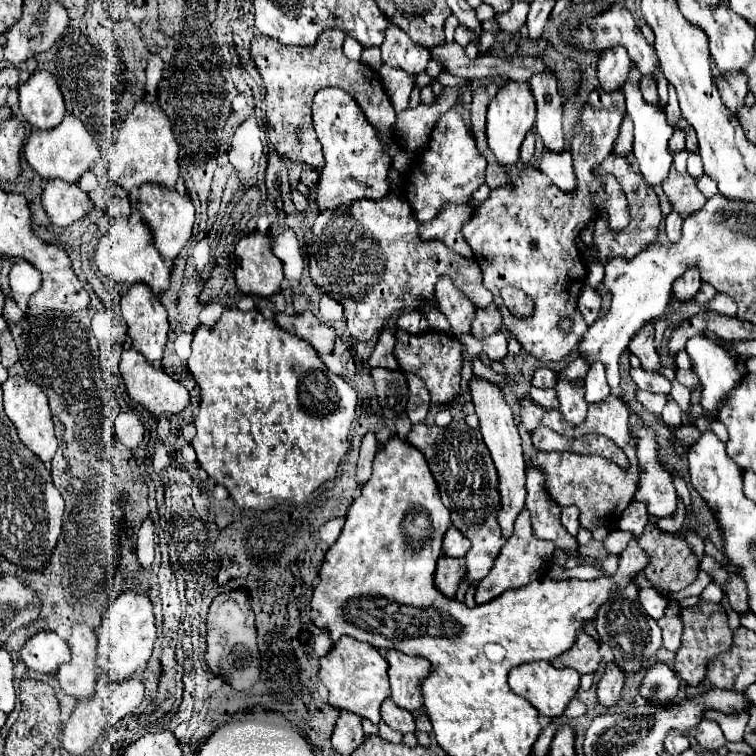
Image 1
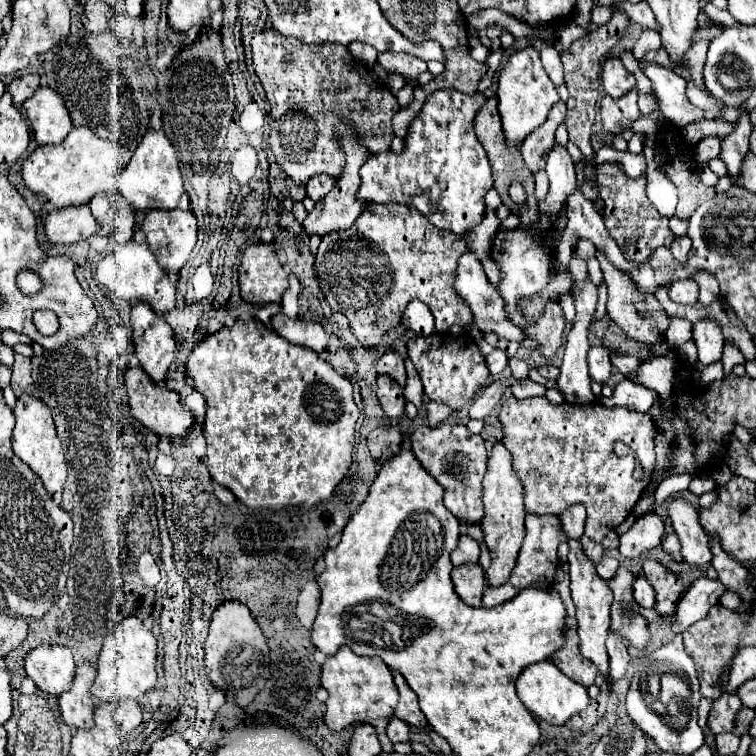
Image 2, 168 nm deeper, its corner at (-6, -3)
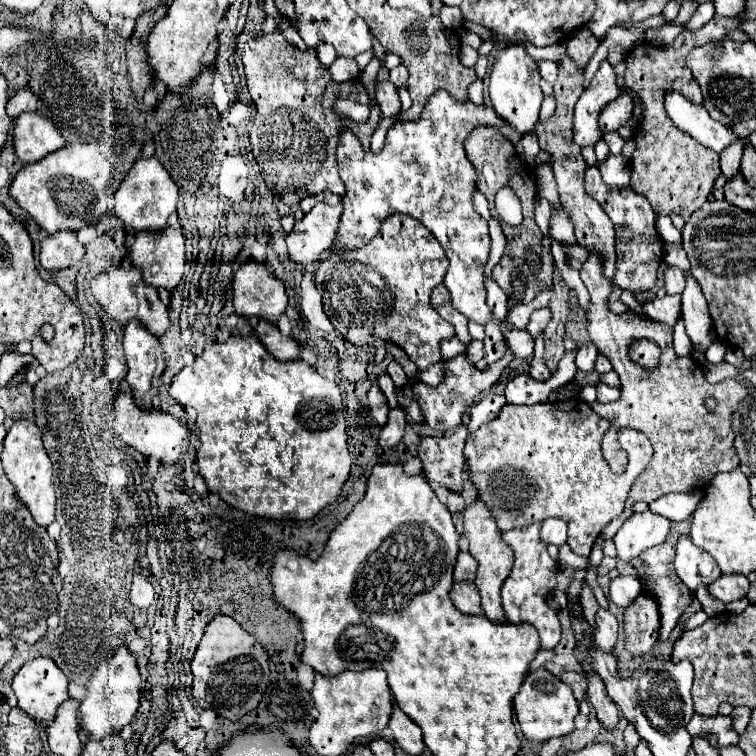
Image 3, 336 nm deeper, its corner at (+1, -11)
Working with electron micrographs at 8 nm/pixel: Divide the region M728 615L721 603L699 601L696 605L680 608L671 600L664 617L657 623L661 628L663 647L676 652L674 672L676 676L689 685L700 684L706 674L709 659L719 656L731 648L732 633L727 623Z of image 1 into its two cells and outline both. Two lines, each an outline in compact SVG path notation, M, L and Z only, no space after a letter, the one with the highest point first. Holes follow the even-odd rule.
M671 600L664 617L657 621L662 632L663 647L671 652L678 651L681 645L682 624L679 615L680 607Z
M700 600L696 605L680 608L679 618L682 624L682 636L681 645L675 655L674 672L687 684L697 685L705 677L709 659L731 648L734 633L729 629L728 615L721 603Z

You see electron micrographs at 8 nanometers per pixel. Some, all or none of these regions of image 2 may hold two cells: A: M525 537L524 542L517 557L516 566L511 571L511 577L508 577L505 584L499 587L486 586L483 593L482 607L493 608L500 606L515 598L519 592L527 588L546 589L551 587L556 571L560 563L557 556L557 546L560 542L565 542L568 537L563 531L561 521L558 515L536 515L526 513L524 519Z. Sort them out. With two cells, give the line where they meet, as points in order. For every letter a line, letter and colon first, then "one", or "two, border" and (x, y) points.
A: one

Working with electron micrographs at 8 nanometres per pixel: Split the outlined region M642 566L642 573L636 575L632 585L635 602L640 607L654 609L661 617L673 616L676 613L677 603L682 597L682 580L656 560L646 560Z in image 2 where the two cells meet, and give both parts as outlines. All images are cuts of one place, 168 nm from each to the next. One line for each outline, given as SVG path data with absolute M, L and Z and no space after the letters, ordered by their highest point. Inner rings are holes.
M646 560L642 566L642 573L655 590L655 612L661 617L673 616L682 597L682 580L656 560Z
M643 573L636 575L632 589L635 602L640 607L654 609L655 590L653 590Z

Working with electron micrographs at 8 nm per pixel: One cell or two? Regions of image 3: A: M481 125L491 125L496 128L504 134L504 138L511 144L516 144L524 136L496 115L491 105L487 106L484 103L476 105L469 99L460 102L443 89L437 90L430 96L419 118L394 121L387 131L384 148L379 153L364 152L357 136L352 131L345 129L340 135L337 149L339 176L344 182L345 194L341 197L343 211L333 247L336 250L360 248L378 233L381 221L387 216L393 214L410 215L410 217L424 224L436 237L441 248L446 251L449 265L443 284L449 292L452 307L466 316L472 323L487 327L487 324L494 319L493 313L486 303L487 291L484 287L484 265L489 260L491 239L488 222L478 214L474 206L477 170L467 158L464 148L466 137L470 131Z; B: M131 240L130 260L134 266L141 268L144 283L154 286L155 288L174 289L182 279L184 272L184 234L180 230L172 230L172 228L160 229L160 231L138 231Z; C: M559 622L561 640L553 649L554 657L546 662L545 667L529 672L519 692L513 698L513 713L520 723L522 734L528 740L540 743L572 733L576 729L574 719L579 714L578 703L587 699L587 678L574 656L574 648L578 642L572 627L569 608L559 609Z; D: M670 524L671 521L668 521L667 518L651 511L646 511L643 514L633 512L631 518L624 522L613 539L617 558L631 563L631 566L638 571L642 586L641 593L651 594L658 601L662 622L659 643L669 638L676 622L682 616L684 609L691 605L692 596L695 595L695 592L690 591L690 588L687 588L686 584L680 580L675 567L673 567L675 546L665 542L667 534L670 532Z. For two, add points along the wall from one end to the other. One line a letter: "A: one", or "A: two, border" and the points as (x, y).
A: one
B: one
C: two, border (545, 666), (555, 677), (563, 681), (571, 689), (571, 692), (578, 701)
D: two, border (664, 542), (648, 547), (631, 563)

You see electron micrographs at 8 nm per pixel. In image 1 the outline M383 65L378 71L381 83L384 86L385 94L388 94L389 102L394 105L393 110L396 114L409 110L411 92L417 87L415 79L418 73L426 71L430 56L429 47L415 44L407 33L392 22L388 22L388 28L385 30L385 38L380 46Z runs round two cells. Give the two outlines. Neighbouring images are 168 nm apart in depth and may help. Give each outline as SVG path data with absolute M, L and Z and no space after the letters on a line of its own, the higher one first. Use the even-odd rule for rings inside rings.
M388 22L380 50L384 65L403 69L410 74L426 71L432 59L429 47L415 44L399 25L394 25L392 22Z
M382 65L378 71L385 94L388 94L389 102L394 105L396 114L409 110L411 92L417 87L415 79L417 74L405 72L400 68L392 68Z

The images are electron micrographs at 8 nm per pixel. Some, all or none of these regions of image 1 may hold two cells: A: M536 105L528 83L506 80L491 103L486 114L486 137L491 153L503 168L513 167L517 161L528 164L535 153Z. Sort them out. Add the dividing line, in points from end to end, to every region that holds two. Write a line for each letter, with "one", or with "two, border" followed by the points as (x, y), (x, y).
A: two, border (533, 129), (522, 140), (519, 147), (520, 158)

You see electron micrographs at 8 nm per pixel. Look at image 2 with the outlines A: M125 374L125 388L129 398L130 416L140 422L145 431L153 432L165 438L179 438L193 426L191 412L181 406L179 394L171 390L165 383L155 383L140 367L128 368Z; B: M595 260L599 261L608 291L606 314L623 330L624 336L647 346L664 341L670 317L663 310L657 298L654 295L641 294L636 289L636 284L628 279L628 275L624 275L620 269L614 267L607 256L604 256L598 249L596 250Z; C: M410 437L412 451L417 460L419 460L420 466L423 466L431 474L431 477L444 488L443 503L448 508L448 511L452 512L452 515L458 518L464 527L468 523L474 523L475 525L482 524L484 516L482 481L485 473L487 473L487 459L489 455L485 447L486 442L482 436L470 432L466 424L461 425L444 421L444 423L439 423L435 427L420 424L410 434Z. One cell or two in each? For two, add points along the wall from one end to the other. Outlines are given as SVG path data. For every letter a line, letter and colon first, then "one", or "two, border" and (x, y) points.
A: one
B: one
C: one

